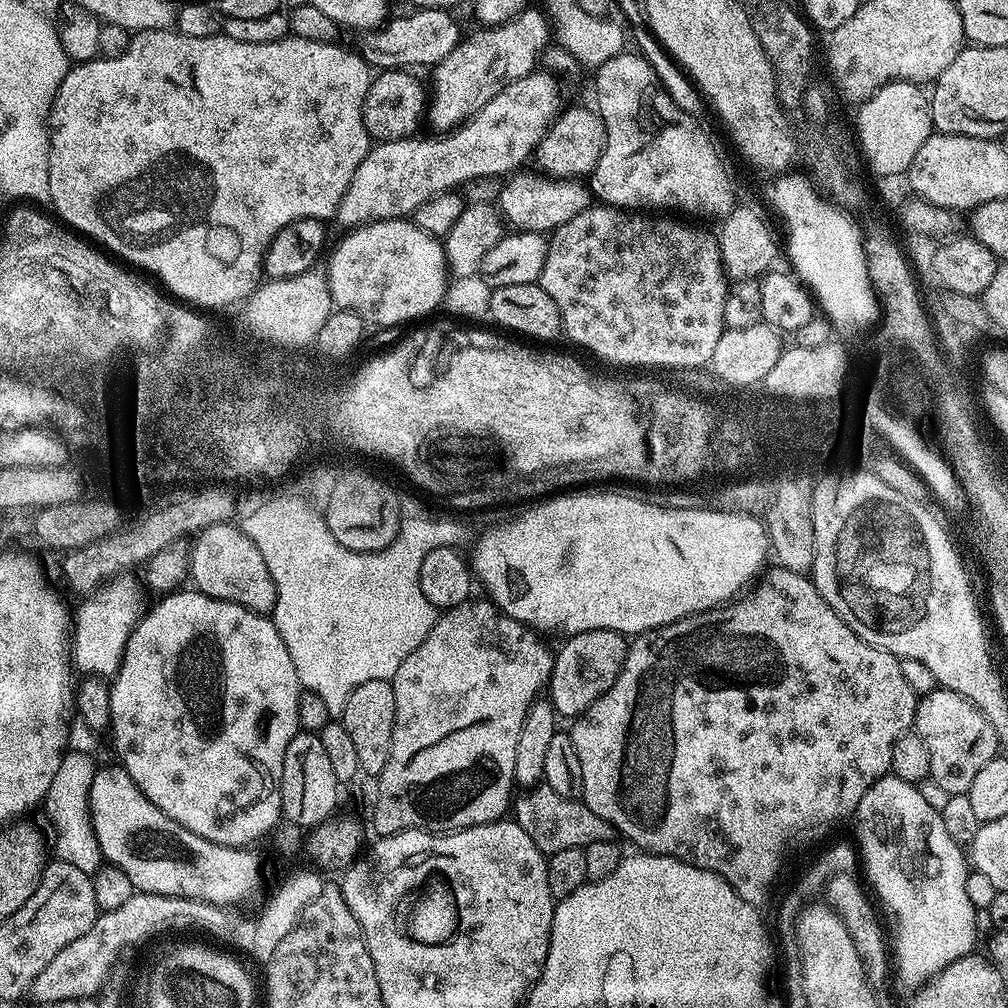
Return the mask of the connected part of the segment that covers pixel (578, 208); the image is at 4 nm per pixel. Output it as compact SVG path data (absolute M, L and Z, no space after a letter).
M520 170L511 177L509 184L505 183L500 190L498 207L507 223L513 224L513 229L522 232L551 233L553 228L562 226L562 222L570 222L574 214L586 210L590 206L590 192L584 188L579 179L557 178L549 174L524 172Z

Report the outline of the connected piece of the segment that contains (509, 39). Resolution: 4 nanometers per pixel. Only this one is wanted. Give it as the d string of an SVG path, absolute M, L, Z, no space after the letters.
M532 6L525 7L520 15L497 26L484 26L473 36L465 35L459 44L435 65L430 84L432 101L426 104L426 120L436 130L452 130L469 120L490 98L504 89L504 85L528 76L537 67L536 55L549 43L549 26L544 15Z

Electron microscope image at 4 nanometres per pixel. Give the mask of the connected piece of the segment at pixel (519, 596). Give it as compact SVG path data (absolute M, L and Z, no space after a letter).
M576 490L571 494L560 494L560 497L558 497L557 500L553 500L552 498L541 499L540 502L544 506L543 510L529 512L529 517L525 518L525 520L515 520L512 524L512 528L500 528L493 536L488 536L488 541L486 542L486 547L488 548L488 561L484 567L486 582L482 585L482 588L483 591L489 592L485 593L487 593L492 603L495 604L500 611L505 612L510 618L517 620L519 624L525 624L527 628L533 629L540 634L545 634L544 632L564 632L563 635L569 637L578 634L579 632L585 632L586 630L614 630L615 632L622 632L625 634L639 634L641 632L647 632L653 628L661 628L663 624L672 624L673 621L680 620L683 616L690 616L698 612L706 612L710 608L715 608L723 605L725 602L731 601L733 597L741 591L739 588L742 587L748 579L750 579L749 581L753 579L752 574L763 564L764 555L766 557L769 555L770 545L766 535L765 525L761 523L761 521L759 524L759 522L752 517L752 514L736 511L713 510L711 507L708 509L708 506L701 506L698 508L681 508L679 506L673 506L673 508L659 508L658 505L651 504L648 500L639 500L636 496L623 496L620 492L600 491L604 490Z

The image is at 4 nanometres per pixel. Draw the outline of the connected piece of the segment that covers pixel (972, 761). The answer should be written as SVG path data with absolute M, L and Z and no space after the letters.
M937 686L919 697L914 730L926 742L926 751L930 753L931 783L936 783L948 796L967 793L978 770L998 755L998 737L992 723L965 696L948 688Z

